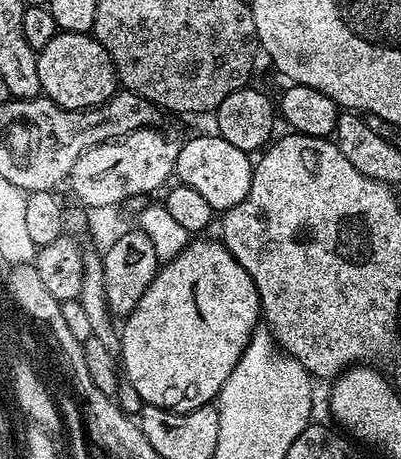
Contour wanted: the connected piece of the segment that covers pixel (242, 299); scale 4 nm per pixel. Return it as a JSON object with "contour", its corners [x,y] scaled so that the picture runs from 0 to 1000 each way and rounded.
{"contour":[[[501,521],[479,523],[471,538],[449,547],[429,569],[399,575],[397,597],[387,601],[382,617],[372,617],[372,634],[362,634],[362,643],[352,643],[352,660],[342,660],[342,669],[332,669],[327,684],[304,702],[302,732],[292,754],[294,767],[302,771],[304,819],[312,824],[314,837],[327,839],[332,852],[342,852],[349,876],[357,882],[429,891],[444,900],[469,900],[504,882],[524,882],[544,867],[561,826],[571,826],[581,800],[596,789],[596,771],[616,754],[616,739],[641,723],[643,708],[636,706],[648,706],[651,699],[646,636],[621,590],[611,590],[611,582],[601,582],[601,573],[591,573],[591,564],[581,564],[576,549],[556,536],[554,523],[491,523]]]}

